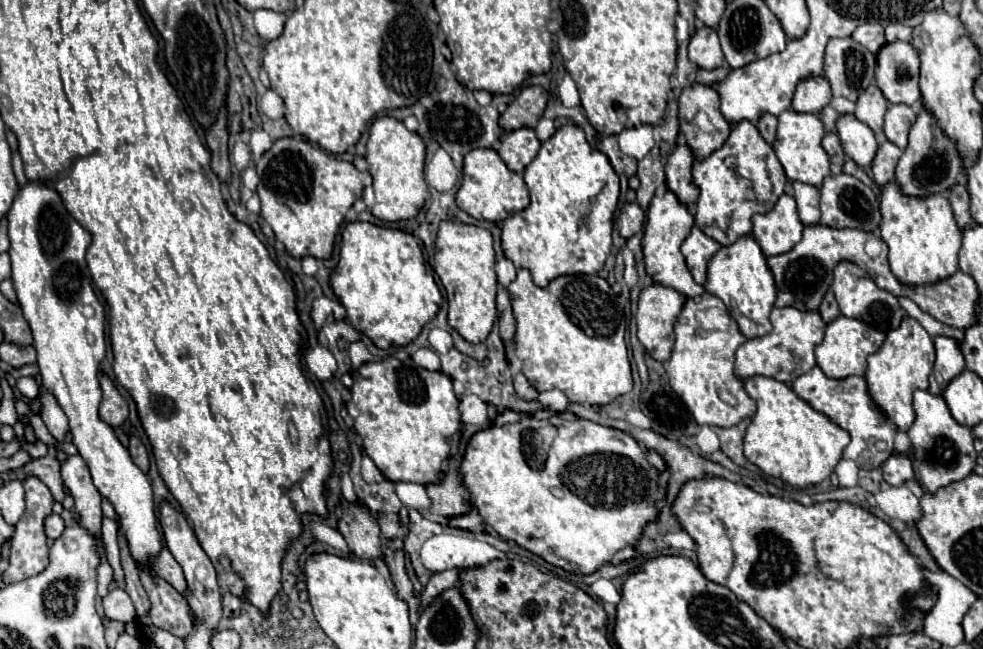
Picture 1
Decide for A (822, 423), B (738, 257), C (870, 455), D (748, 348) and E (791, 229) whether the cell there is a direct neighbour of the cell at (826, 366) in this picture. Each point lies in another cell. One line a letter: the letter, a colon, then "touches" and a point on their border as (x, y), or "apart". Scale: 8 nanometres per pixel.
A: apart
B: apart
C: touches (836, 379)
D: touches (818, 345)
E: apart

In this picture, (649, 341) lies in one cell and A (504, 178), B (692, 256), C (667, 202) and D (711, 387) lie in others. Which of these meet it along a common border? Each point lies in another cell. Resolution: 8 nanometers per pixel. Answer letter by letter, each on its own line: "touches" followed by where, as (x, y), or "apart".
A: apart
B: apart
C: touches (671, 289)
D: touches (673, 332)

